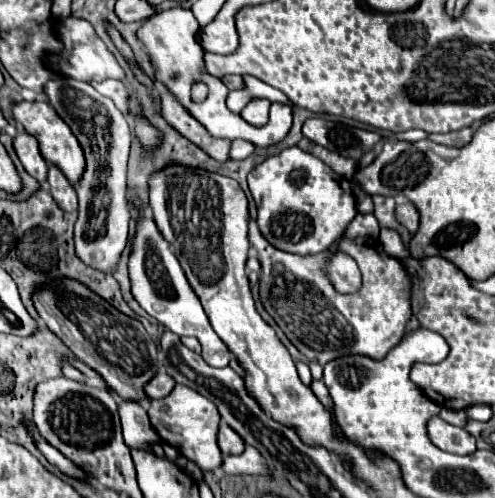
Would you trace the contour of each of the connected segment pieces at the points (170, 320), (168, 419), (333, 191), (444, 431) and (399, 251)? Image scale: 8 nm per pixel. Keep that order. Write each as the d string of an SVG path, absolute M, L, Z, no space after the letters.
M144 217L136 225L134 251L128 259L128 269L130 269L130 281L132 281L132 295L150 317L154 317L160 325L164 325L166 329L170 329L180 337L184 335L198 337L204 351L202 357L210 367L226 367L230 363L232 359L230 351L226 349L226 345L222 345L222 339L210 327L208 317L202 311L202 305L196 293L192 291L190 283L182 273L182 267L178 265L178 259L174 257L168 241L160 235L154 219L150 217Z
M176 385L168 397L150 403L148 415L150 415L152 427L158 431L162 441L176 447L184 457L196 461L200 469L212 471L222 465L222 451L218 449L220 417L218 417L218 407L210 399L202 397L198 391L186 385Z
M300 147L284 149L262 161L248 175L248 185L258 207L258 227L280 251L296 255L326 251L340 235L344 235L350 221L358 215L350 183Z
M440 417L428 421L428 433L436 447L456 453L456 455L470 455L476 451L476 439L462 427L454 427Z
M384 227L384 229L380 231L380 241L382 241L384 251L386 251L388 255L392 255L392 257L396 257L396 259L408 259L408 257L410 257L410 251L406 249L406 245L402 243L400 235L398 235L394 229Z

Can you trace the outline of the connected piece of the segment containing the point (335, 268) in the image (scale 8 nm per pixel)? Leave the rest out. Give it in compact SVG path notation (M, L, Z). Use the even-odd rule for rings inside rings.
M338 253L332 257L328 265L328 277L340 293L356 293L360 289L360 271L356 261L352 261L348 255Z

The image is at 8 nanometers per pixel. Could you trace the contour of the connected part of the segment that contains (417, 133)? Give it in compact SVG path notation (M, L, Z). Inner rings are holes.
M418 129L408 130L405 132L396 133L394 135L394 138L396 140L408 141L408 142L420 141L420 140L426 139L427 137L428 137L428 133Z

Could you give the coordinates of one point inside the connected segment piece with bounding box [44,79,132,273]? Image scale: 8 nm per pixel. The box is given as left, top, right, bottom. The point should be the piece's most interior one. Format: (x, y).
(103, 226)

